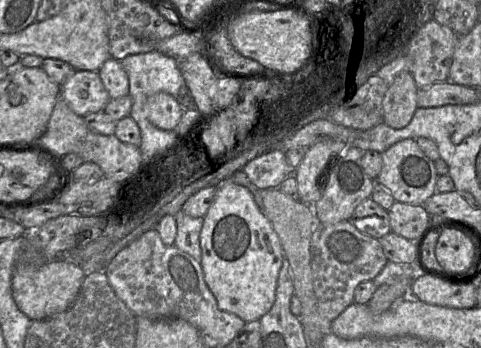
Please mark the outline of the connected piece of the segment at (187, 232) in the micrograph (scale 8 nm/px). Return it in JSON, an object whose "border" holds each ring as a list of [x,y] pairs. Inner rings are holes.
{"border":[[[182,210],[174,217],[177,224],[174,246],[201,263],[200,233],[204,219],[190,217]]]}

